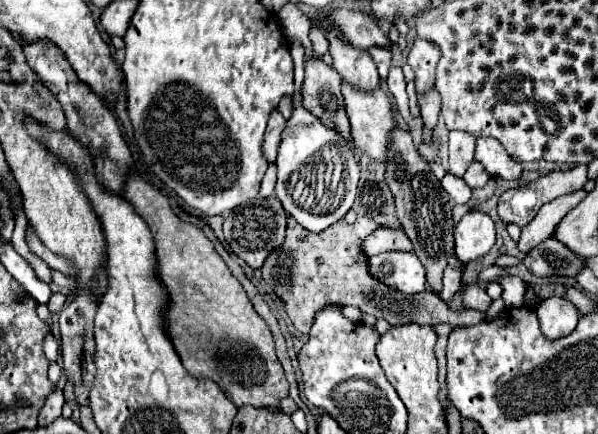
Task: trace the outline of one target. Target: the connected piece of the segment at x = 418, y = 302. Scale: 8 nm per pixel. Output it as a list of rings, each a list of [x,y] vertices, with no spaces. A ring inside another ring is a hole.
[[[287,218],[287,236],[281,250],[273,250],[261,272],[263,280],[273,288],[273,292],[285,302],[285,310],[293,326],[307,334],[313,324],[313,316],[327,304],[355,304],[365,314],[375,318],[385,318],[391,326],[403,326],[403,322],[417,322],[417,326],[435,326],[449,324],[455,326],[473,326],[485,320],[483,312],[465,309],[451,312],[447,302],[443,302],[433,290],[423,290],[419,294],[403,294],[387,288],[369,274],[367,258],[359,252],[357,244],[371,234],[377,224],[371,218],[357,218],[353,224],[339,220],[331,228],[315,234],[303,228],[295,218]]]

